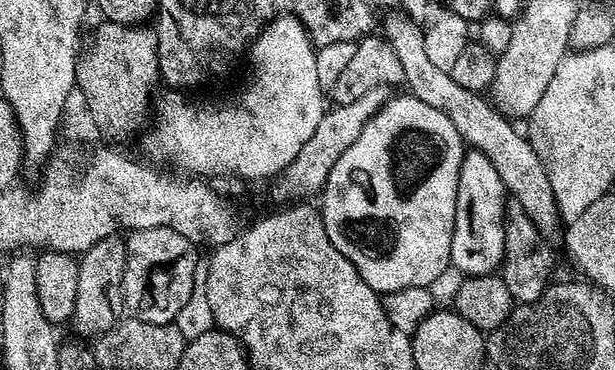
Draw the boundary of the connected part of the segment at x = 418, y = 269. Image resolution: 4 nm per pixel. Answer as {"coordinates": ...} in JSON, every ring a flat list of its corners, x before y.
{"coordinates":[[408,94,394,95,355,132,319,192,319,224,321,228,329,226,324,236,330,248,346,260,357,260,361,264,357,275,365,272,369,276,366,285,378,294,433,286,449,259,449,230,457,193,455,168,449,165,451,142,429,148,429,174,397,174,389,180,385,164,377,178,377,150,385,150,391,132,401,128,423,136,446,136,450,141,455,136,447,116,435,106]]}

